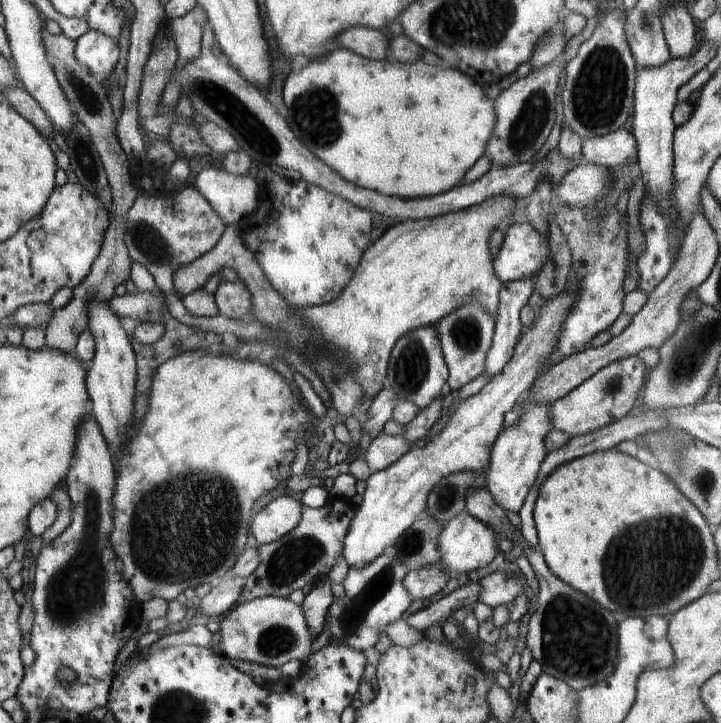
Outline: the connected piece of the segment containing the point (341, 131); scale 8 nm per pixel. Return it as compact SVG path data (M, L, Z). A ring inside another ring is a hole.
M338 48L330 54L326 54L320 60L310 62L304 70L298 74L290 74L284 84L284 106L288 108L288 116L285 118L287 126L292 130L298 141L306 146L321 162L324 162L331 170L338 172L348 182L372 188L382 194L392 194L400 198L423 198L440 195L456 187L456 182L464 178L466 172L476 164L479 158L485 155L485 147L495 124L493 102L474 82L470 76L462 74L460 70L449 66L430 66L426 62L418 61L414 64L398 64L388 60L368 60L350 50Z

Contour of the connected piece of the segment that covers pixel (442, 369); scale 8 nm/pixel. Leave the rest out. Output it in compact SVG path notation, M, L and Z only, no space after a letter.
M436 326L418 328L397 341L391 351L386 378L395 398L398 401L412 402L419 411L434 403L443 392L447 394L449 371L444 361Z

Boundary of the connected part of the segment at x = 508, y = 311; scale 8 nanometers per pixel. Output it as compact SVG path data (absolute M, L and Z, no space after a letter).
M537 274L515 283L501 282L496 329L485 363L484 373L489 374L490 379L497 376L512 358L522 332L520 312L535 290Z

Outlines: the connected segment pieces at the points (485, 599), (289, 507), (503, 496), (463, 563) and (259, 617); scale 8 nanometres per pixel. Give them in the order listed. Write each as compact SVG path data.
M495 571L479 581L481 587L478 602L494 609L507 606L521 595L521 587L517 577L511 573Z
M281 495L251 518L257 545L266 545L289 534L301 520L301 504L293 495Z
M531 405L521 409L519 424L510 429L504 429L491 449L484 486L494 503L506 513L520 512L530 488L537 480L540 466L548 454L544 447L544 440L551 430L549 406Z
M466 510L452 518L446 527L442 528L437 539L440 564L444 571L452 575L466 575L474 570L487 566L497 555L501 547L498 545L499 534L491 527L474 519Z
M261 597L238 604L220 623L219 636L217 651L227 659L255 662L277 669L292 659L304 661L312 644L301 606L279 597Z

